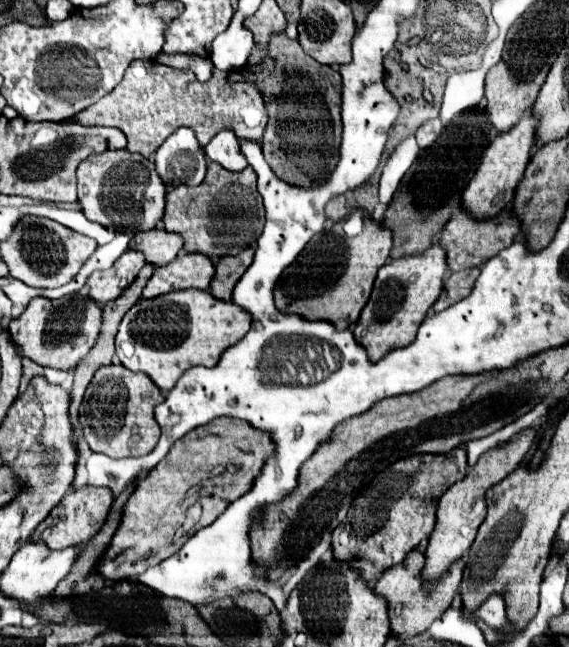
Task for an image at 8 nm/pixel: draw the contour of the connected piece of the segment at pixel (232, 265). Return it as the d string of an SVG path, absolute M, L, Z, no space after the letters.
M247 247L243 249L239 255L231 257L221 257L215 265L215 277L211 281L211 287L209 291L217 297L217 299L227 299L231 301L231 295L233 295L233 287L237 285L237 281L241 279L241 275L245 273L245 269L251 265L251 259L253 259L253 253L255 249L253 247Z

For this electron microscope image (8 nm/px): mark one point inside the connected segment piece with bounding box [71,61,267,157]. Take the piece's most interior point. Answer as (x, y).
(152, 100)

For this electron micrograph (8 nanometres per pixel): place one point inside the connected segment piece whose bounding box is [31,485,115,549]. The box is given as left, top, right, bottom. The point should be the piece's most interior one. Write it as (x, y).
(81, 513)

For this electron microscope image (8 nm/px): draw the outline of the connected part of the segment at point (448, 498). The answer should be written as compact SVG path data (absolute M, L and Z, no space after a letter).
M517 435L495 447L495 449L489 449L487 453L483 453L477 461L477 465L465 475L465 479L457 481L457 485L453 485L441 499L439 499L439 509L437 509L437 523L435 523L435 529L429 537L429 545L427 545L427 563L425 563L425 569L423 569L423 579L427 583L433 583L437 581L447 569L449 565L463 557L471 543L475 541L475 535L477 535L477 529L481 525L481 521L485 519L485 513L487 513L487 507L485 507L485 491L489 487L493 487L495 483L499 483L503 477L507 477L521 461L523 457L527 455L529 449L519 449L517 447Z

